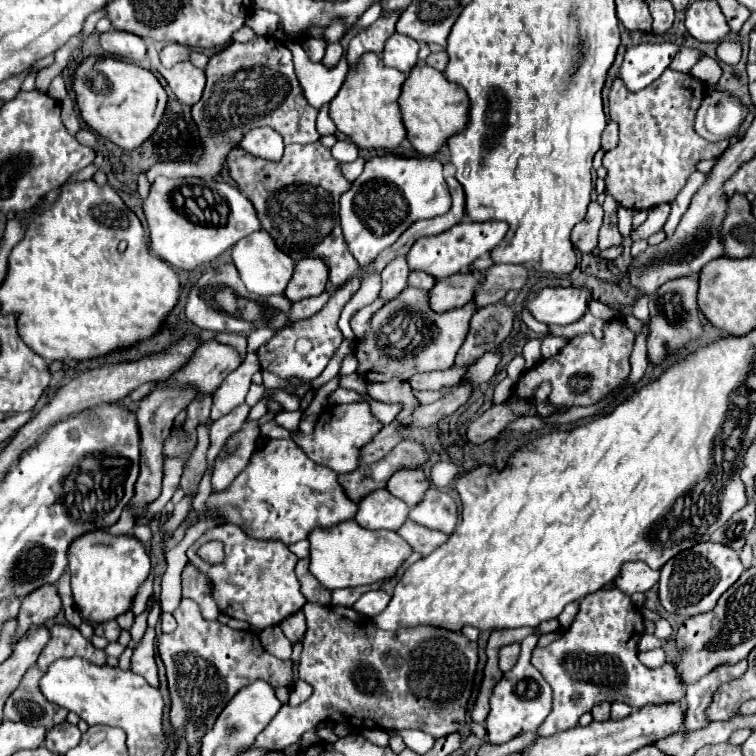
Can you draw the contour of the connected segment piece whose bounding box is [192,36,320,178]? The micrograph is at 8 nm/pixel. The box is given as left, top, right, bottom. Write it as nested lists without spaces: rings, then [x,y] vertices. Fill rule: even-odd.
[[[264,36],[246,44],[232,42],[210,58],[206,78],[204,94],[192,106],[192,118],[198,126],[202,148],[200,160],[192,162],[192,166],[210,172],[206,178],[214,178],[222,172],[228,152],[240,144],[244,132],[256,126],[276,130],[284,138],[284,144],[312,144],[320,138],[316,130],[318,110],[304,100],[294,74],[292,54],[282,42]],[[222,136],[230,136],[230,142],[224,142]]]

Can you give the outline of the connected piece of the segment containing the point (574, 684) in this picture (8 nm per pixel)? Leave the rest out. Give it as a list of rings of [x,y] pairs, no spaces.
[[[618,588],[614,590],[600,590],[592,596],[586,596],[580,604],[580,610],[572,622],[572,626],[562,634],[562,638],[554,640],[552,644],[544,648],[534,648],[532,652],[532,666],[544,676],[544,680],[552,688],[552,712],[540,724],[536,730],[538,736],[554,736],[556,732],[564,732],[566,728],[578,726],[578,712],[590,712],[594,704],[598,702],[612,702],[622,700],[630,704],[632,708],[642,708],[646,704],[664,704],[664,702],[676,702],[684,698],[684,686],[676,680],[676,672],[672,664],[666,664],[662,668],[646,668],[638,660],[638,642],[644,634],[642,626],[642,614],[632,604],[624,592]]]

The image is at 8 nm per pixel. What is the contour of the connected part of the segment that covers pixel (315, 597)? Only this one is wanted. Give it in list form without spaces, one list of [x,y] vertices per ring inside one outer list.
[[[308,558],[304,560],[298,560],[296,564],[296,576],[302,584],[302,594],[306,596],[308,602],[314,602],[314,604],[330,604],[330,598],[332,598],[332,590],[324,588],[316,576],[310,574],[308,570]]]

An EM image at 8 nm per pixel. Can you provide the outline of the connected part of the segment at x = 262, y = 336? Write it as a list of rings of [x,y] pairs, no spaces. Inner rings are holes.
[[[268,326],[256,328],[247,337],[247,353],[255,353],[262,344],[270,340],[277,332],[274,328],[268,328]]]

